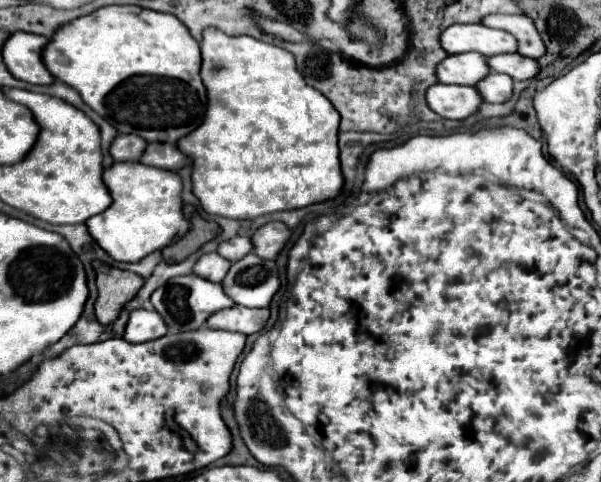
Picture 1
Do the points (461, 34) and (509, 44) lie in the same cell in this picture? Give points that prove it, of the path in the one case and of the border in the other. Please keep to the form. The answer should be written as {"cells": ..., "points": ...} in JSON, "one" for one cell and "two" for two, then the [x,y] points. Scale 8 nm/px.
{"cells":"one","points":[[485,39]]}

